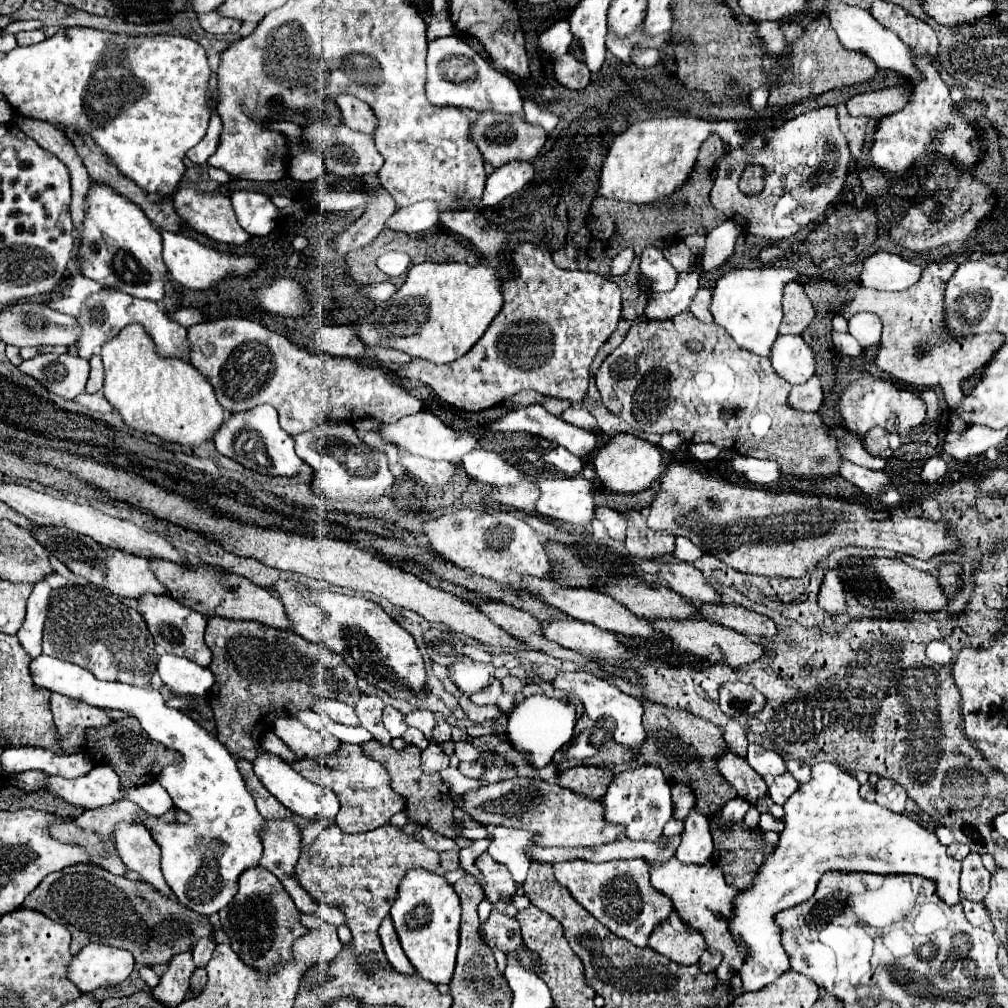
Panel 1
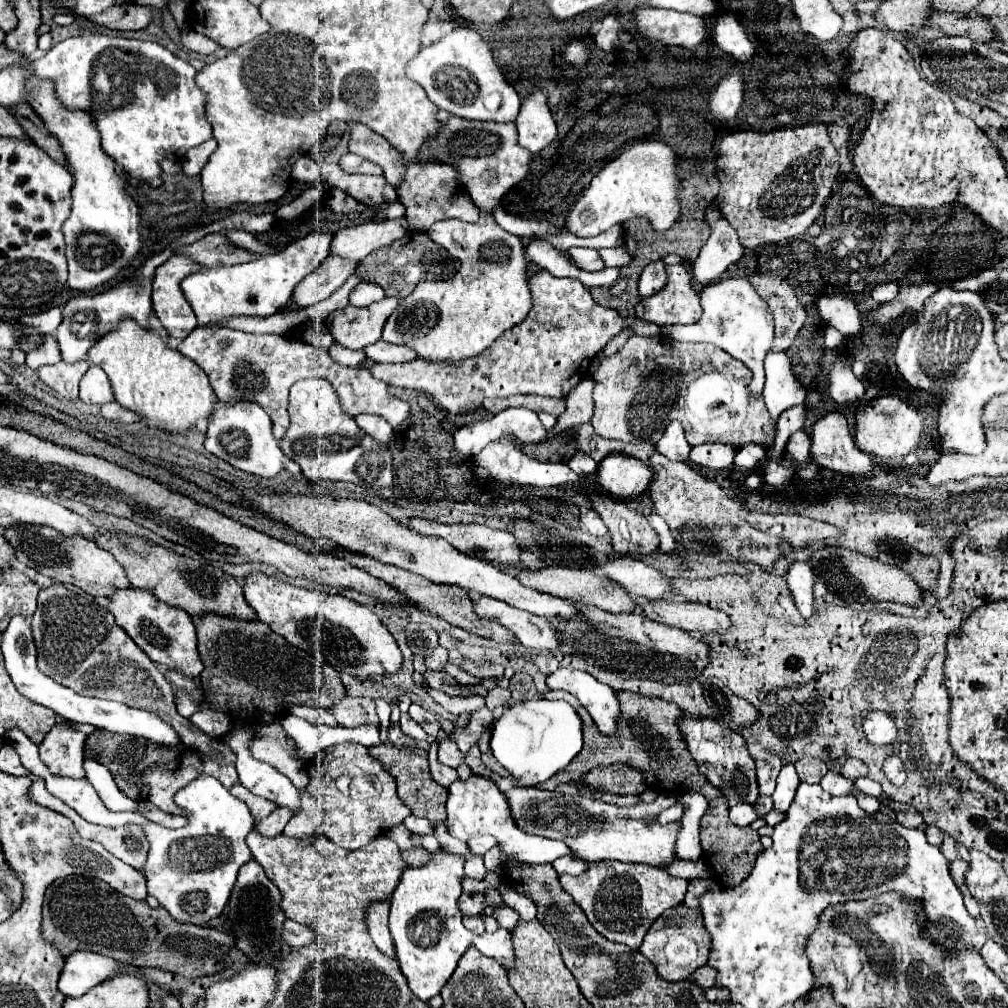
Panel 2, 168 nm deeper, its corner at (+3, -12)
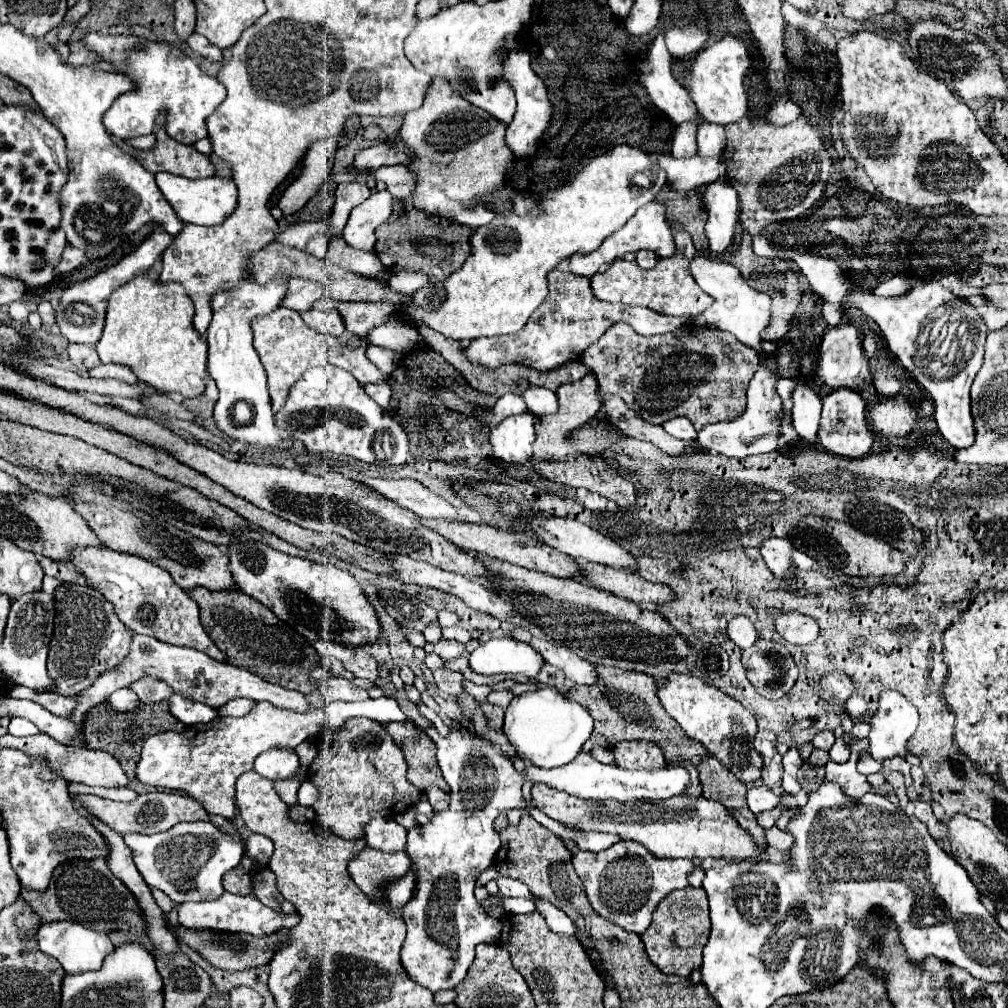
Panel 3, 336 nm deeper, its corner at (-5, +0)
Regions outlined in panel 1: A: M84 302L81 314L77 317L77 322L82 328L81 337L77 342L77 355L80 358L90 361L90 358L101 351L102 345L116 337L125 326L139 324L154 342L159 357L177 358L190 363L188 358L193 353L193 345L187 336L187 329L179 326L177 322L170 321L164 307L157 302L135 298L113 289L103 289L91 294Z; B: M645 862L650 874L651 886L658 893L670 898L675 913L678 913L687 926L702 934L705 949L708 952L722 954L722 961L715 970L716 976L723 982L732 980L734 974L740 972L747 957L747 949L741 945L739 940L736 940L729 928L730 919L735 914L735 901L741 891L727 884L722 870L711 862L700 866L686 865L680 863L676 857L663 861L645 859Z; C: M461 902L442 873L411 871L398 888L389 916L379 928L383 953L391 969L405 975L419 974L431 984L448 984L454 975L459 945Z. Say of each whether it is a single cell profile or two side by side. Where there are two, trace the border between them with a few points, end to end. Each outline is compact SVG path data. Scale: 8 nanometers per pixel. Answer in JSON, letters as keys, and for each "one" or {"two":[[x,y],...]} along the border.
{"A":"one","B":"one","C":{"two":[[389,914],[397,940],[405,956],[417,972]]}}

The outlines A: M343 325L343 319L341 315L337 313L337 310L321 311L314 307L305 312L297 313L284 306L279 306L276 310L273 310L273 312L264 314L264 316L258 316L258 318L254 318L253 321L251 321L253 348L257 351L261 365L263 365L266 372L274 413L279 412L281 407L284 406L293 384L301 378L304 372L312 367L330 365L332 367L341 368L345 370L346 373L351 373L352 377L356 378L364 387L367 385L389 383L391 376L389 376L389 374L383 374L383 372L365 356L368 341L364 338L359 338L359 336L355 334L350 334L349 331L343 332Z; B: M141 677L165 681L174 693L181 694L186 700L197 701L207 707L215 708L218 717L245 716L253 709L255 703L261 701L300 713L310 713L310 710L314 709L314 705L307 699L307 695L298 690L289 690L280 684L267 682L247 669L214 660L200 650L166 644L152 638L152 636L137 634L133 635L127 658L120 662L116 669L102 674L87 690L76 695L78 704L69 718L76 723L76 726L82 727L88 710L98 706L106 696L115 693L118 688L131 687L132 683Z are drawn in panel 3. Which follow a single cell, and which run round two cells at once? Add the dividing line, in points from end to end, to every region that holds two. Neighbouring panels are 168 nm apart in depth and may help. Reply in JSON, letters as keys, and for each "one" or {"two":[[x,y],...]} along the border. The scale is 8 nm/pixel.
{"A":{"two":[[300,313],[300,317],[307,325],[320,332],[330,335],[344,333]]},"B":{"two":[[255,702],[246,697],[234,697],[217,710]]}}

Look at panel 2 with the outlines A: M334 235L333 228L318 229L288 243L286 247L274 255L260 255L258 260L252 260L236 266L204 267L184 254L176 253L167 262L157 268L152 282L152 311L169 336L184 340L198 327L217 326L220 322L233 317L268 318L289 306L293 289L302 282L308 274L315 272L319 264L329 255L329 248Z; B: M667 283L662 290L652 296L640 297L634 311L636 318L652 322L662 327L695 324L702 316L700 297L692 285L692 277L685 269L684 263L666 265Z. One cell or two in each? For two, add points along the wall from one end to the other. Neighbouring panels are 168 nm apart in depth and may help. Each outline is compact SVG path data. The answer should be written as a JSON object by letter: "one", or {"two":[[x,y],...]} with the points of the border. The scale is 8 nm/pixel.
{"A":{"two":[[204,267],[187,275],[180,282],[182,293],[192,309],[198,326]]},"B":"one"}

